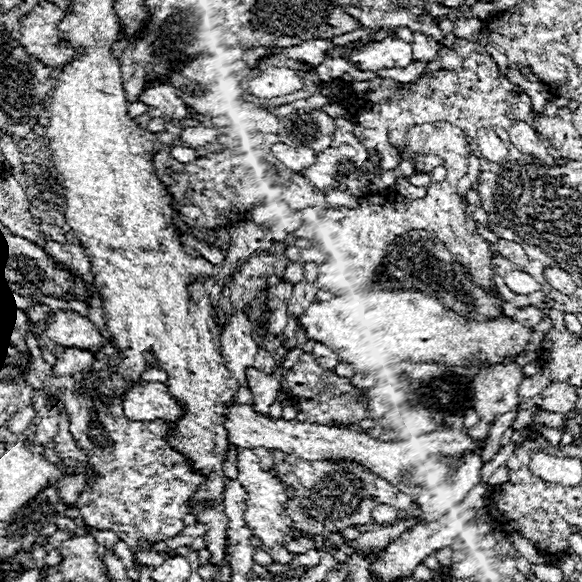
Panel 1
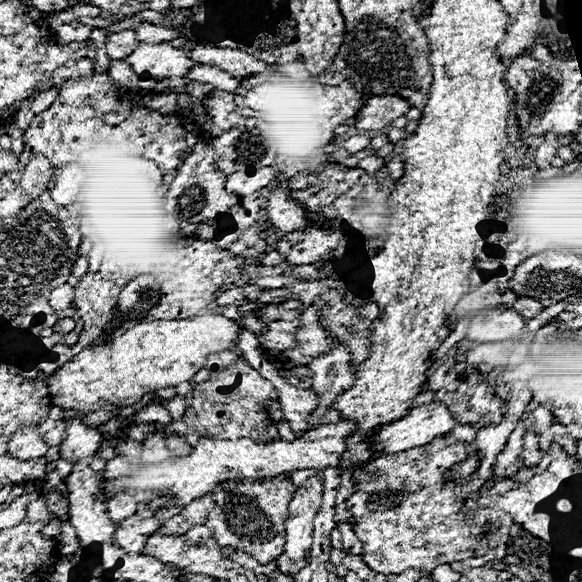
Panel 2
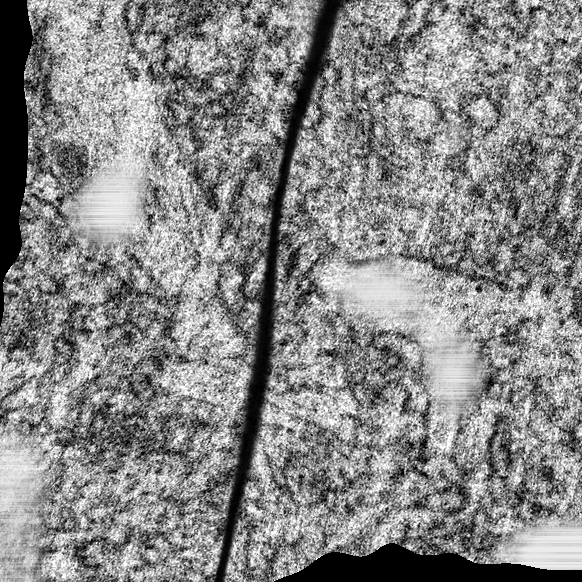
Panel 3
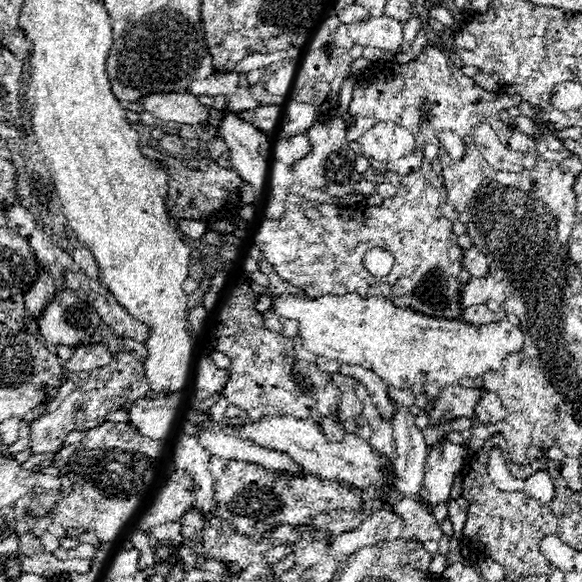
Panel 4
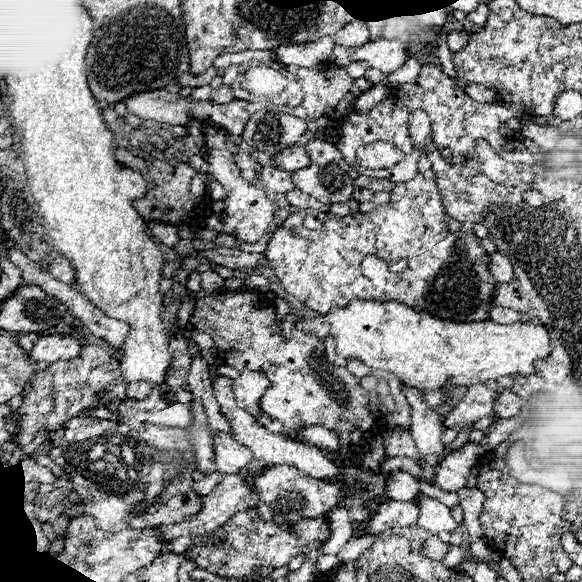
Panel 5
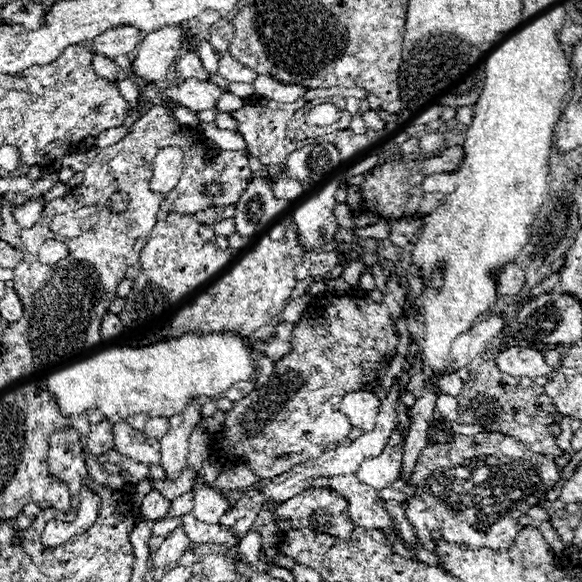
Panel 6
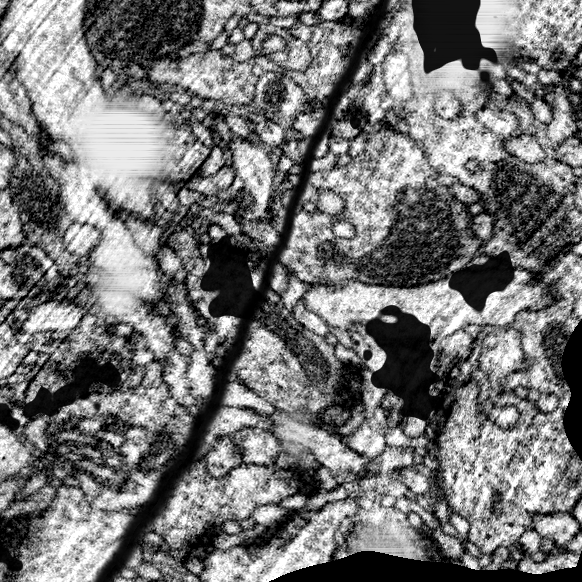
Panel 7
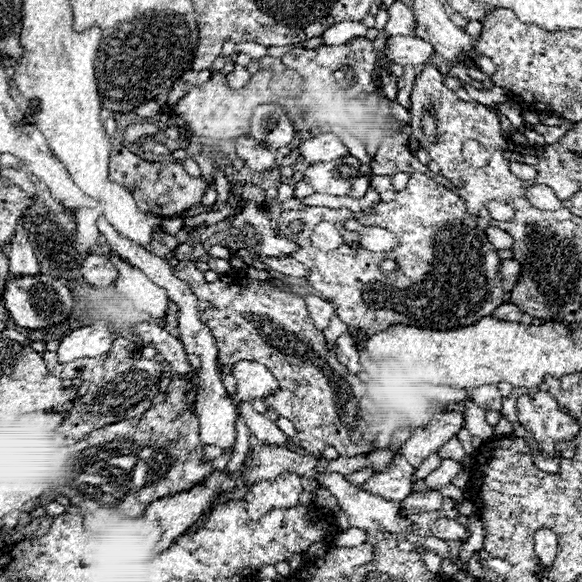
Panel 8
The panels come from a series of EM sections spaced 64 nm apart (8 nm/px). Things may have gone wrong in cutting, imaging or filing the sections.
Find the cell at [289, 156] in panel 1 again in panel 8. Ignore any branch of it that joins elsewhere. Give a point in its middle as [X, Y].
[325, 148]

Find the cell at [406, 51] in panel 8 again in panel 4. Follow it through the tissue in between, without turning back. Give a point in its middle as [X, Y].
[387, 34]

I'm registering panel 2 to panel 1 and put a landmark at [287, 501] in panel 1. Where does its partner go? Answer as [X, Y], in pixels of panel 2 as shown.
[282, 527]

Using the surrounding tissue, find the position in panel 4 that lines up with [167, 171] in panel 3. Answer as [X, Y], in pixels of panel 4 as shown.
[139, 205]

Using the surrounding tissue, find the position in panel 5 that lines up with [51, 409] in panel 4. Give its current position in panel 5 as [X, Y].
[17, 399]

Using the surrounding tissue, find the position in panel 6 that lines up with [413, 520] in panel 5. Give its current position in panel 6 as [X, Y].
[197, 543]

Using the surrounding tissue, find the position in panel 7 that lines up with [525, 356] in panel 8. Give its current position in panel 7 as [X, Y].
[501, 298]

